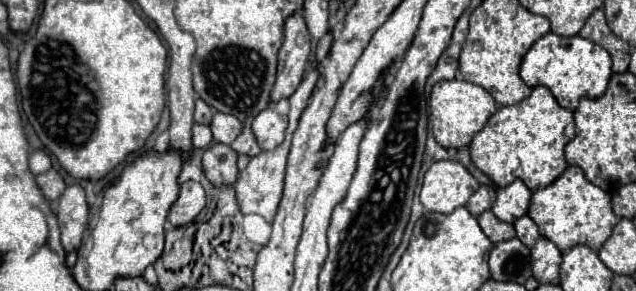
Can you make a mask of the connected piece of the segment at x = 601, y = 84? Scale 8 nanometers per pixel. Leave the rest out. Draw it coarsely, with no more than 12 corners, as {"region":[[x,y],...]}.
{"region":[[543,35],[521,63],[529,87],[545,85],[577,109],[597,99],[611,57],[579,35]]}

